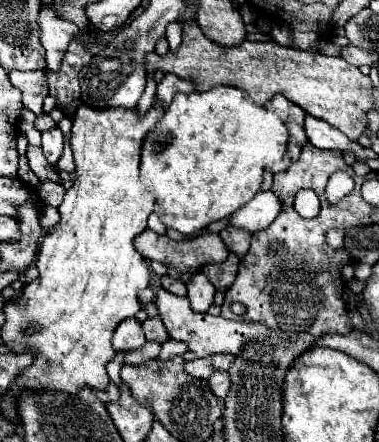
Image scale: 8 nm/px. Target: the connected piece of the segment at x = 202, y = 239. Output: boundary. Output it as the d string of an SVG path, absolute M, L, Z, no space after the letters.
M146 229L136 237L134 247L144 259L160 261L180 273L200 269L208 263L222 263L228 257L228 249L216 233L204 233L186 241L172 241L166 235L160 237Z

